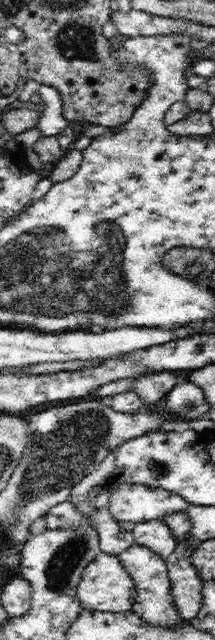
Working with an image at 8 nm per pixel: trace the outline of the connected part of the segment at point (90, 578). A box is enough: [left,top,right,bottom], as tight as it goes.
[76,549,138,612]

